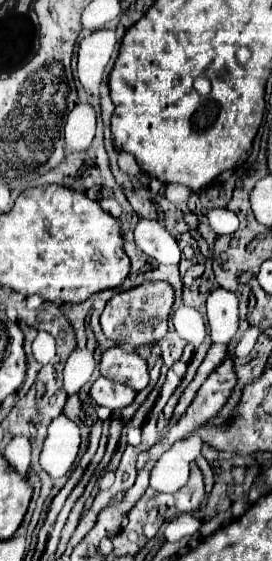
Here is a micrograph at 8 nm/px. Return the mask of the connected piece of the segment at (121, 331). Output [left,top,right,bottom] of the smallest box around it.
[100,282,174,350]

